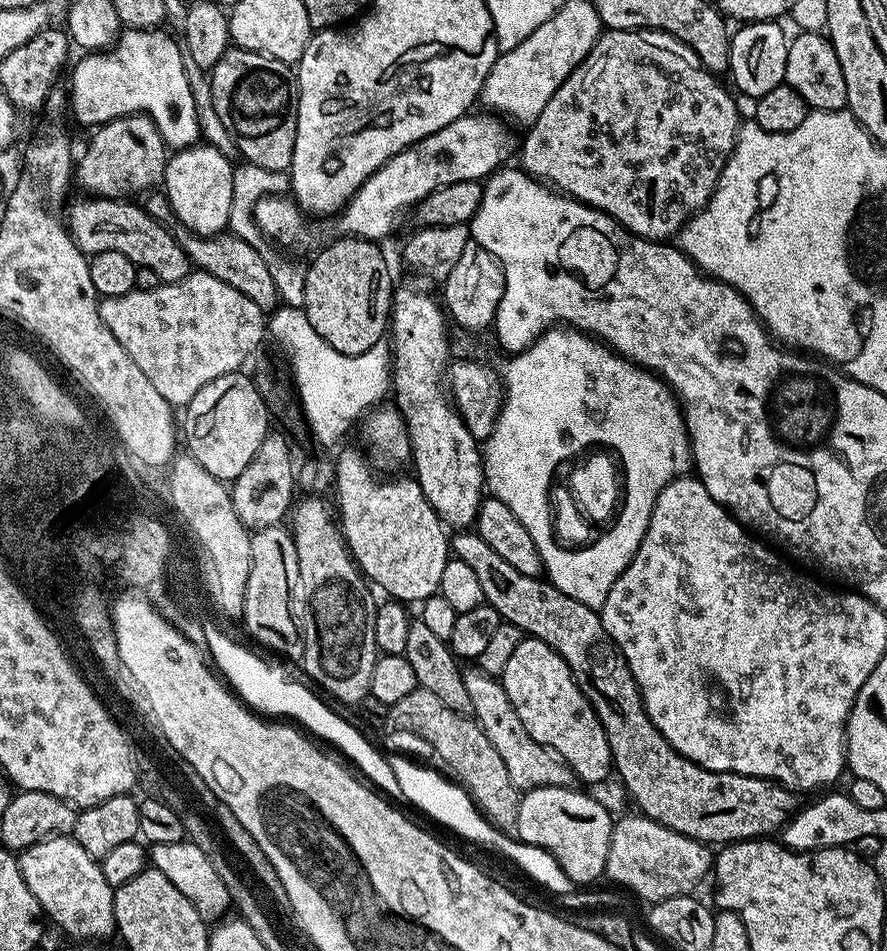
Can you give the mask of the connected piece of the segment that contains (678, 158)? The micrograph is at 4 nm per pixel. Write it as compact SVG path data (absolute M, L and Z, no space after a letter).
M607 29L601 33L587 58L566 78L566 82L562 82L562 86L558 86L558 90L554 90L554 98L546 102L542 114L538 114L536 121L525 131L528 133L525 134L524 140L522 136L522 143L518 148L518 164L533 179L551 186L557 192L571 196L574 200L589 204L608 216L613 216L617 224L633 232L635 236L641 236L644 240L664 242L675 237L696 213L708 205L720 171L726 166L736 145L736 134L740 131L742 117L736 109L737 97L730 90L729 93L713 73L704 68L692 68L686 59L670 50L658 46L640 46L639 36L641 35L633 29Z

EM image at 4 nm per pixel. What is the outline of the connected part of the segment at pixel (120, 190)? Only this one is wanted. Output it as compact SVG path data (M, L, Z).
M137 114L135 116L120 116L117 120L111 120L109 124L101 124L99 127L95 129L96 132L92 136L92 141L88 144L88 149L84 152L84 157L79 157L78 163L75 165L74 168L74 180L75 183L80 183L82 187L85 188L85 193L91 194L92 196L103 196L109 200L119 200L121 198L136 198L136 195L139 192L147 193L149 190L147 188L152 188L161 183L164 178L164 171L166 170L166 166L168 165L168 158L170 155L170 149L167 144L165 144L164 139L162 138L162 134L158 130L158 126L150 119L150 117L146 114Z

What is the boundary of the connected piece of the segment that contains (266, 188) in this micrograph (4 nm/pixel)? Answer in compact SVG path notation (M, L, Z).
M247 162L241 165L242 166L237 165L233 169L234 187L230 206L230 218L228 219L229 233L238 238L242 238L244 242L248 242L250 246L254 247L265 260L271 261L269 270L272 274L272 278L274 278L276 295L279 301L285 307L303 308L305 304L305 271L303 267L301 266L300 268L298 265L284 260L280 262L274 260L273 245L269 242L259 226L257 226L255 218L255 207L261 197L279 195L285 193L289 189L289 175L286 172L268 171Z

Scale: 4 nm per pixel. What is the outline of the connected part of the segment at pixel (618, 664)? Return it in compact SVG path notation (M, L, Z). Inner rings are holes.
M475 530L457 531L451 537L450 552L455 559L466 562L466 566L474 569L474 574L482 585L484 603L498 610L503 623L518 626L525 637L546 642L546 646L554 649L566 662L578 690L582 690L594 714L598 714L602 730L606 730L606 742L610 742L615 775L620 775L625 790L632 795L633 802L640 807L637 809L643 815L678 834L686 834L699 840L701 844L723 846L735 844L738 840L771 837L779 833L800 811L801 797L793 789L783 788L775 780L763 780L757 776L743 776L733 772L711 772L698 766L693 760L680 756L678 750L670 747L666 738L662 738L662 734L654 726L654 722L650 722L650 718L645 714L640 688L634 682L630 666L625 662L610 634L606 634L606 626L602 626L597 609L578 602L578 598L570 598L570 594L562 594L562 590L555 588L547 579L518 574L514 566L509 566L495 550L490 550L490 546L482 542Z

